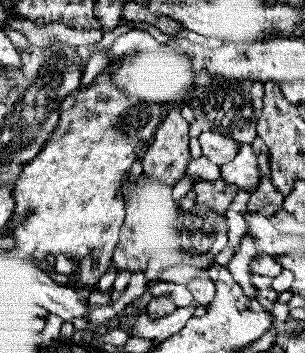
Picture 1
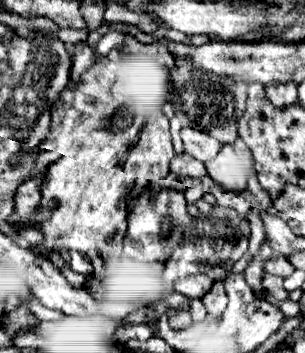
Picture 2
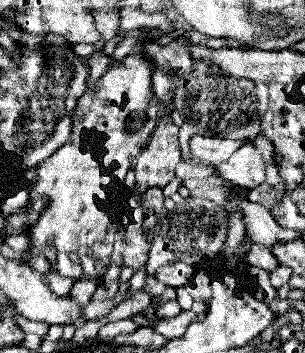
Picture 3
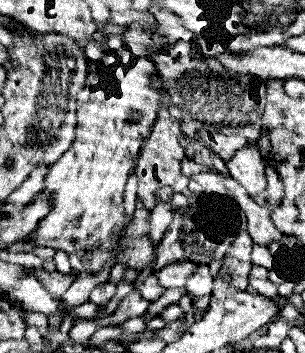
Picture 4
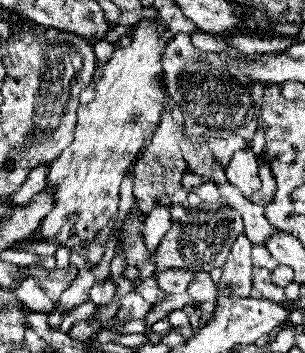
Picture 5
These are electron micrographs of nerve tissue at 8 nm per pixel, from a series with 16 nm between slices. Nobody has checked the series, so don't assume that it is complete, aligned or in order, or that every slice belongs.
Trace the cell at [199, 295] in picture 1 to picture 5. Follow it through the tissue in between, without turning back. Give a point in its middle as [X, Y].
[203, 288]

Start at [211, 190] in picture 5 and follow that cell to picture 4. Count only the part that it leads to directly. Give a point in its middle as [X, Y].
[212, 183]

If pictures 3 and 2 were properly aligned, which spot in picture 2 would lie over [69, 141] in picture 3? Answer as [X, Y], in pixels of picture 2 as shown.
[50, 140]

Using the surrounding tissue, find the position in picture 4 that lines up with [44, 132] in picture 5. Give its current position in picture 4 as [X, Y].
[46, 131]

